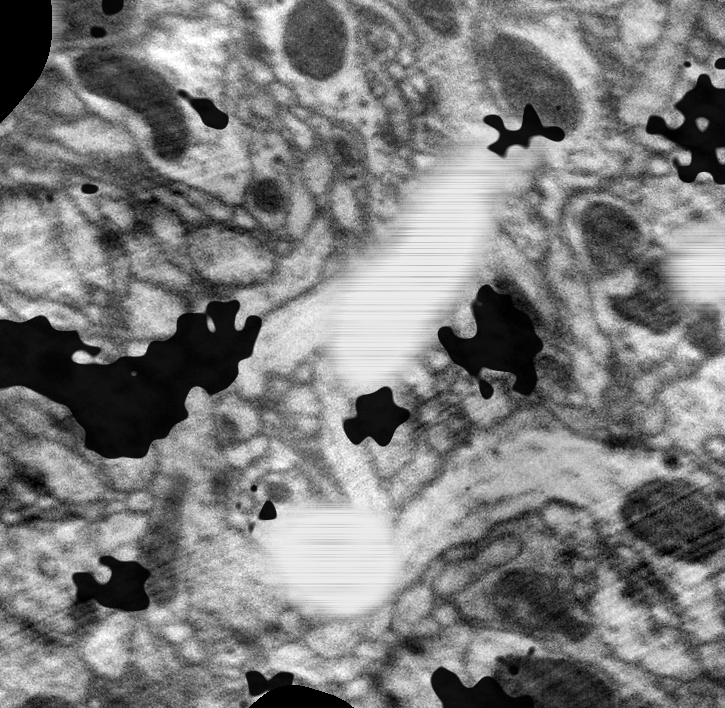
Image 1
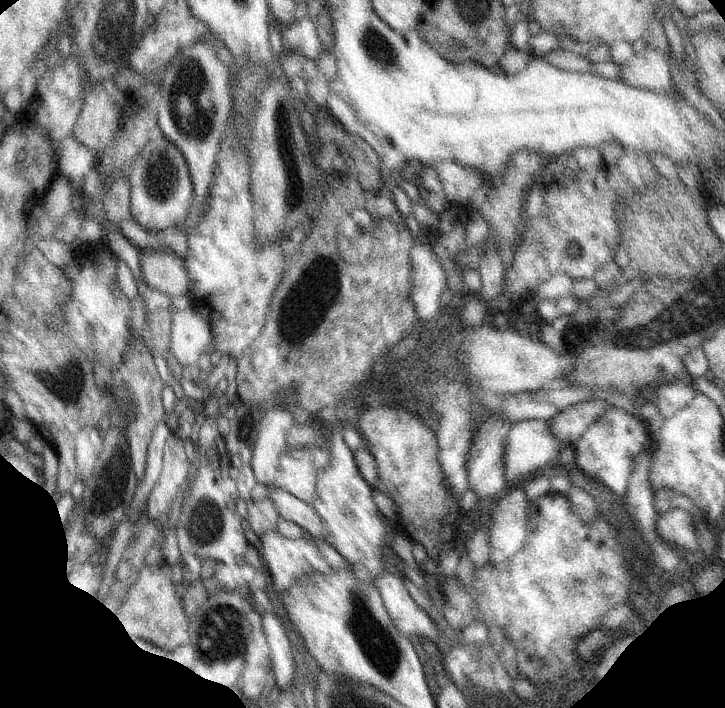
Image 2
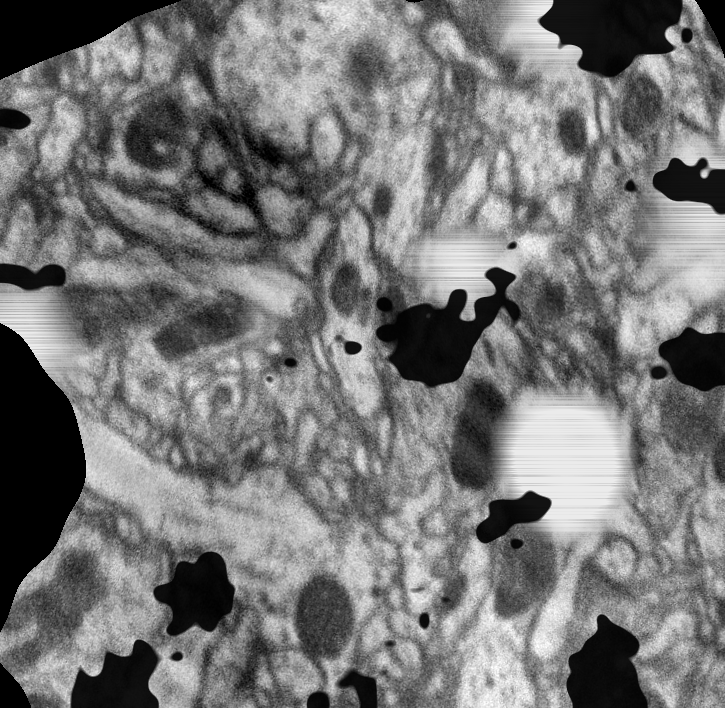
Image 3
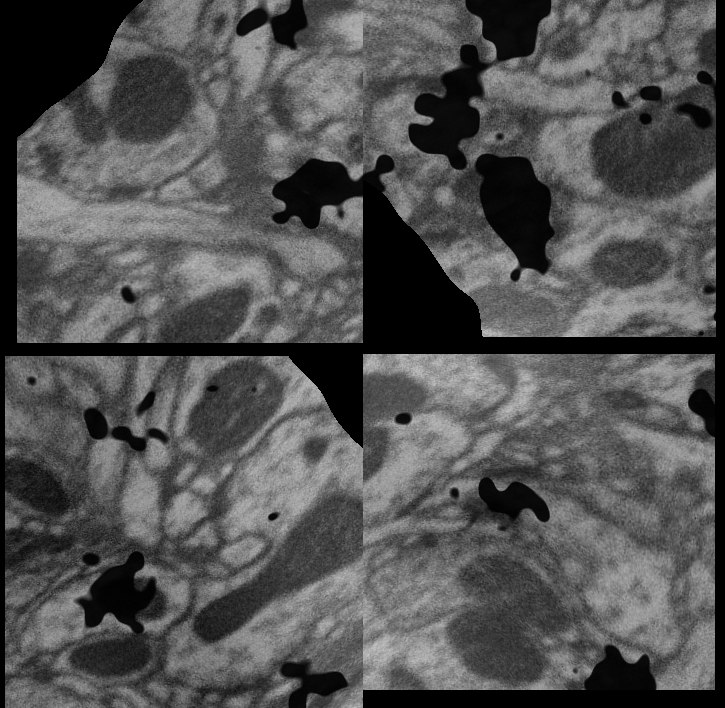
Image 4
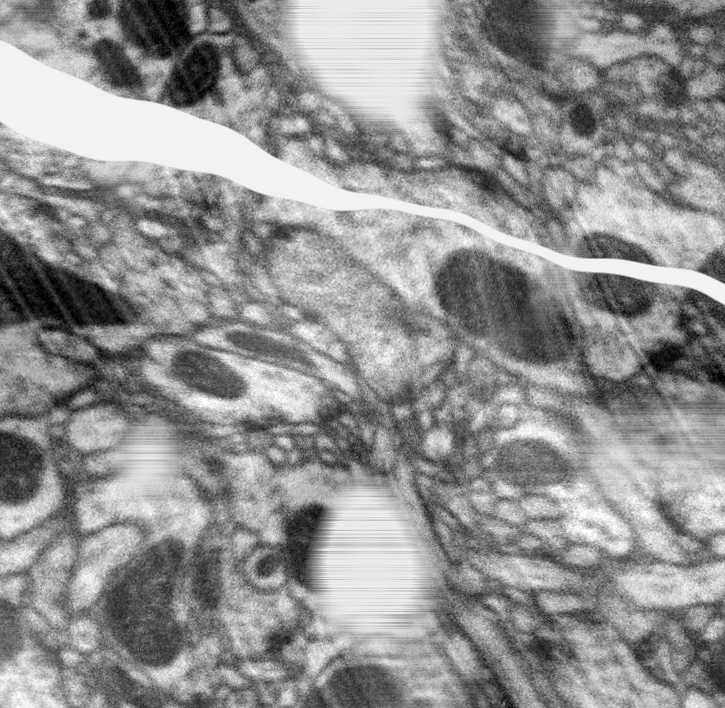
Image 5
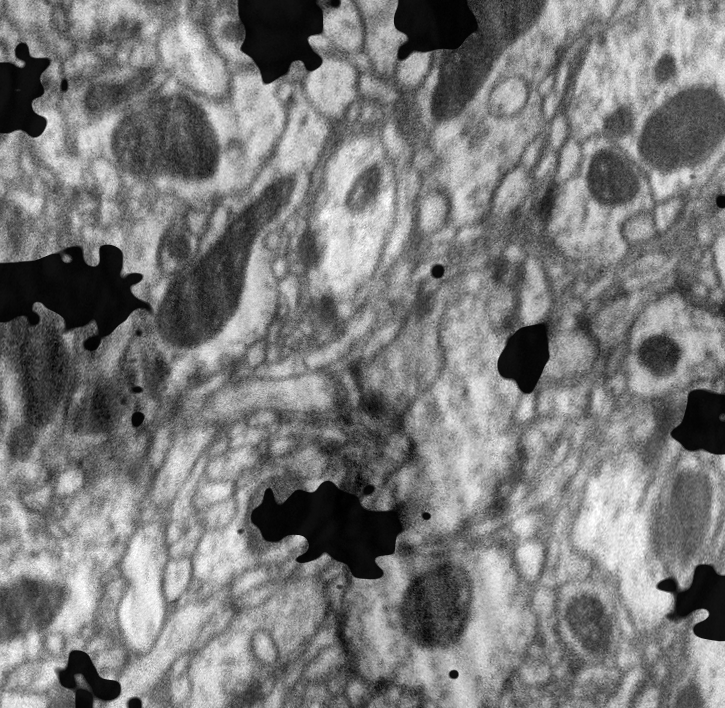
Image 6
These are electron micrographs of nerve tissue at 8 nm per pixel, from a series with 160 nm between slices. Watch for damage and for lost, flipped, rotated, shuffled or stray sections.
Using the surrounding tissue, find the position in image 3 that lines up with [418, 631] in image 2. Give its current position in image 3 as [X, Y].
[469, 59]

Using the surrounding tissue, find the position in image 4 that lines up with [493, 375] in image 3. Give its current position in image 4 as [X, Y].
[442, 399]

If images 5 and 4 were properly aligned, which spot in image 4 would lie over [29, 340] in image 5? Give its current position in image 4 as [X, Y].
[268, 525]

